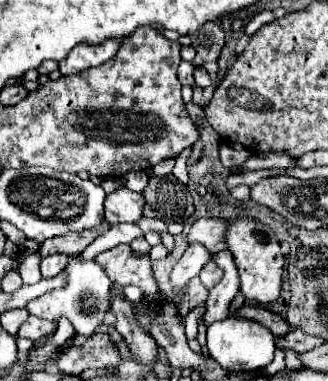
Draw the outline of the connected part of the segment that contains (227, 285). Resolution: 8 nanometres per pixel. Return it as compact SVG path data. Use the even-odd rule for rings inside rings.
M224 250L218 256L214 256L214 260L224 270L224 278L220 284L216 284L210 290L210 296L206 300L206 312L202 316L204 326L210 326L218 320L224 320L228 316L228 306L238 292L238 272L236 272L236 264L234 264L232 254L228 250Z

